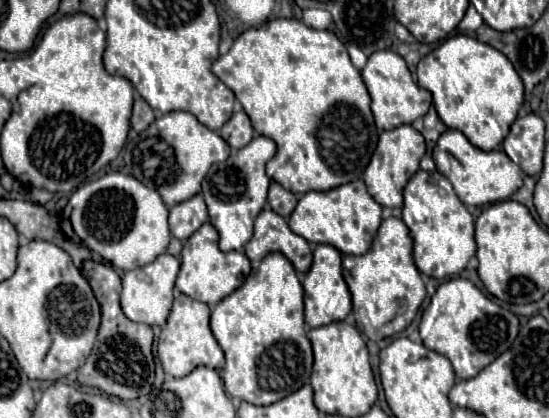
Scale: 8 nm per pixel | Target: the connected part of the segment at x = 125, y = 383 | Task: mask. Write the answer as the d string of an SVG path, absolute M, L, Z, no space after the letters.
M88 260L82 266L82 274L88 280L88 284L92 286L96 300L100 302L102 324L100 324L98 338L96 338L96 344L94 344L88 360L84 362L84 366L78 368L78 382L82 386L98 388L98 390L118 396L122 400L136 400L142 394L148 394L152 388L152 382L154 382L152 328L148 324L132 322L124 316L120 302L118 302L122 282L120 282L120 274L112 266Z

